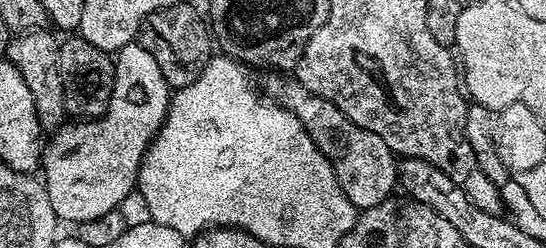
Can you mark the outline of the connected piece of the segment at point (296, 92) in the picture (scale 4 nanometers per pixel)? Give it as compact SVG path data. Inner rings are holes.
M271 73L266 77L266 94L279 106L293 112L301 125L305 125L317 149L329 161L345 197L353 201L355 208L381 205L392 198L391 190L397 187L397 156L389 149L389 145L385 145L385 141L381 141L381 137L377 137L377 133L369 133L369 129L361 129L361 125L349 121L349 117L345 117L337 105L325 101L320 95L309 93L309 89L305 89L298 79L279 73Z

